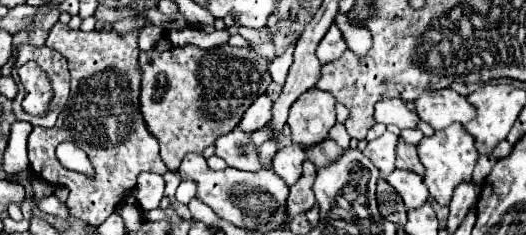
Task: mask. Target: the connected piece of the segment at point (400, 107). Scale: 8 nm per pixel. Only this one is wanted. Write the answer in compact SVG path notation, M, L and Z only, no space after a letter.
M391 98L391 100L379 100L375 104L375 120L389 126L395 124L397 128L417 128L419 116L411 112L401 98Z

